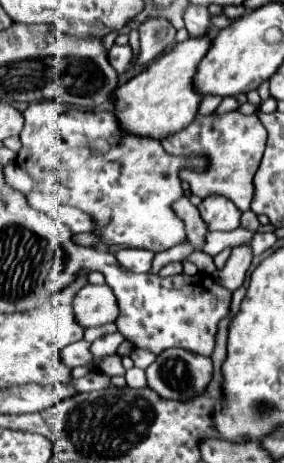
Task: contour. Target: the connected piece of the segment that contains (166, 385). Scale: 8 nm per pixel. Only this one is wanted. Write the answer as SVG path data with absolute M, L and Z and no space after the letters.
M170 348L170 350L164 350L162 354L156 356L156 360L146 368L146 380L148 380L148 386L162 398L166 400L192 400L196 396L200 396L206 386L208 386L208 380L212 380L212 374L214 374L214 366L212 366L212 360L208 356L200 356L200 354L194 354L190 350L184 350L184 348Z

